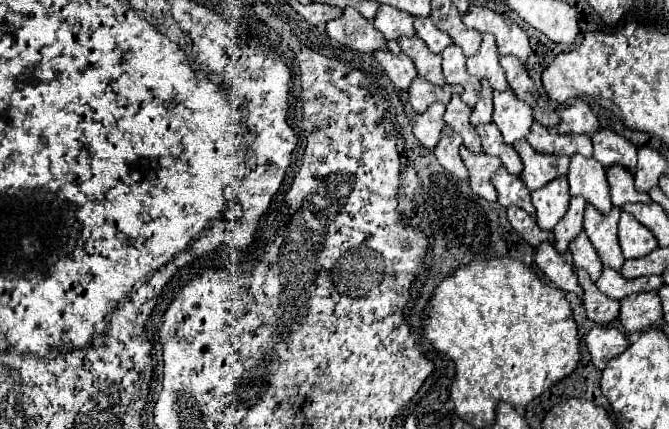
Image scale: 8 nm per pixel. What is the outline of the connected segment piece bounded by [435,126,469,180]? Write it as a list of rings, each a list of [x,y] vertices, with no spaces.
[[[445,126],[445,128],[443,128],[443,136],[441,136],[439,144],[435,146],[435,156],[437,156],[439,164],[441,164],[447,172],[455,174],[455,176],[461,178],[461,180],[467,180],[469,174],[467,174],[467,168],[465,168],[465,164],[463,164],[463,160],[461,160],[461,156],[459,156],[461,144],[463,144],[463,142],[461,142],[461,136],[459,136],[455,130],[451,130],[449,126]]]

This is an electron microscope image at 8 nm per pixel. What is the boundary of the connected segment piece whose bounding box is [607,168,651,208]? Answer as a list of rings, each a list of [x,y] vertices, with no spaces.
[[[611,168],[611,172],[607,172],[607,180],[613,194],[613,206],[623,208],[625,204],[635,204],[635,202],[651,204],[649,194],[637,192],[633,188],[633,176],[629,172],[623,172],[623,168]]]

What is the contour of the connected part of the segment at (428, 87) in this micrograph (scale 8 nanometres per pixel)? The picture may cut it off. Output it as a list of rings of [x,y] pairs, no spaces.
[[[417,76],[413,80],[411,88],[409,88],[409,102],[411,102],[411,106],[417,114],[423,114],[435,102],[447,104],[453,94],[461,94],[461,88],[459,86],[449,86],[449,84],[435,86],[435,84],[423,80],[421,76]]]

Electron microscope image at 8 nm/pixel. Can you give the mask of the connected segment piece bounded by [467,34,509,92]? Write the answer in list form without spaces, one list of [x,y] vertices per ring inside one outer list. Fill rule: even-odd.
[[[483,34],[483,44],[479,54],[473,58],[467,58],[467,72],[471,72],[471,76],[489,80],[493,90],[505,92],[509,88],[505,80],[505,72],[499,66],[499,52],[497,52],[495,38],[491,34]]]

